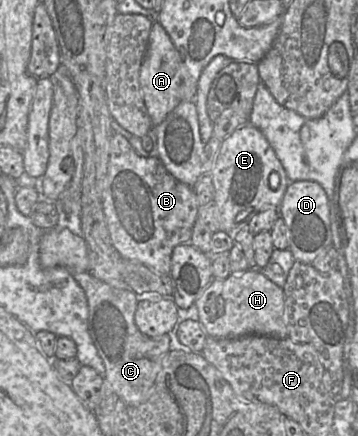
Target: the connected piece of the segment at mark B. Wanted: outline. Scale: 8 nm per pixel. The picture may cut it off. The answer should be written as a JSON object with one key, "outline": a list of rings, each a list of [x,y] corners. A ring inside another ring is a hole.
{"outline":[[[114,133],[110,141],[101,205],[111,243],[120,256],[139,262],[161,275],[169,275],[171,272],[173,249],[177,245],[190,243],[199,207],[192,186],[173,177],[158,157],[139,156],[128,140],[118,133]]]}

